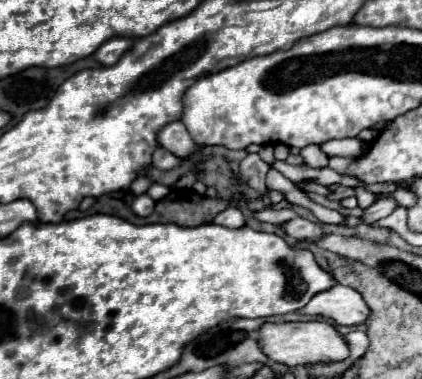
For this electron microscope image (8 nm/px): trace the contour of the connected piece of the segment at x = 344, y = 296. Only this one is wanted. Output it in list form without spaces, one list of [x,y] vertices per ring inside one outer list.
[[[335,284],[333,288],[313,296],[301,312],[331,318],[341,326],[359,326],[371,316],[371,308],[365,304],[363,296],[357,290],[341,284]]]

